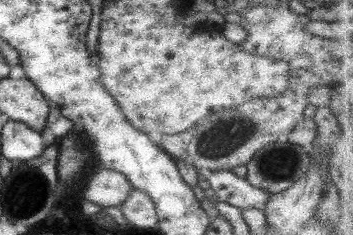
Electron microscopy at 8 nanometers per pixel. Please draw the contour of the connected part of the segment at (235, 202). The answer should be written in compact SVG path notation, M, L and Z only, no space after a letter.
M215 170L206 172L203 186L214 191L214 199L226 202L236 208L263 209L270 196L264 191L256 189L244 177L238 177L229 170Z

